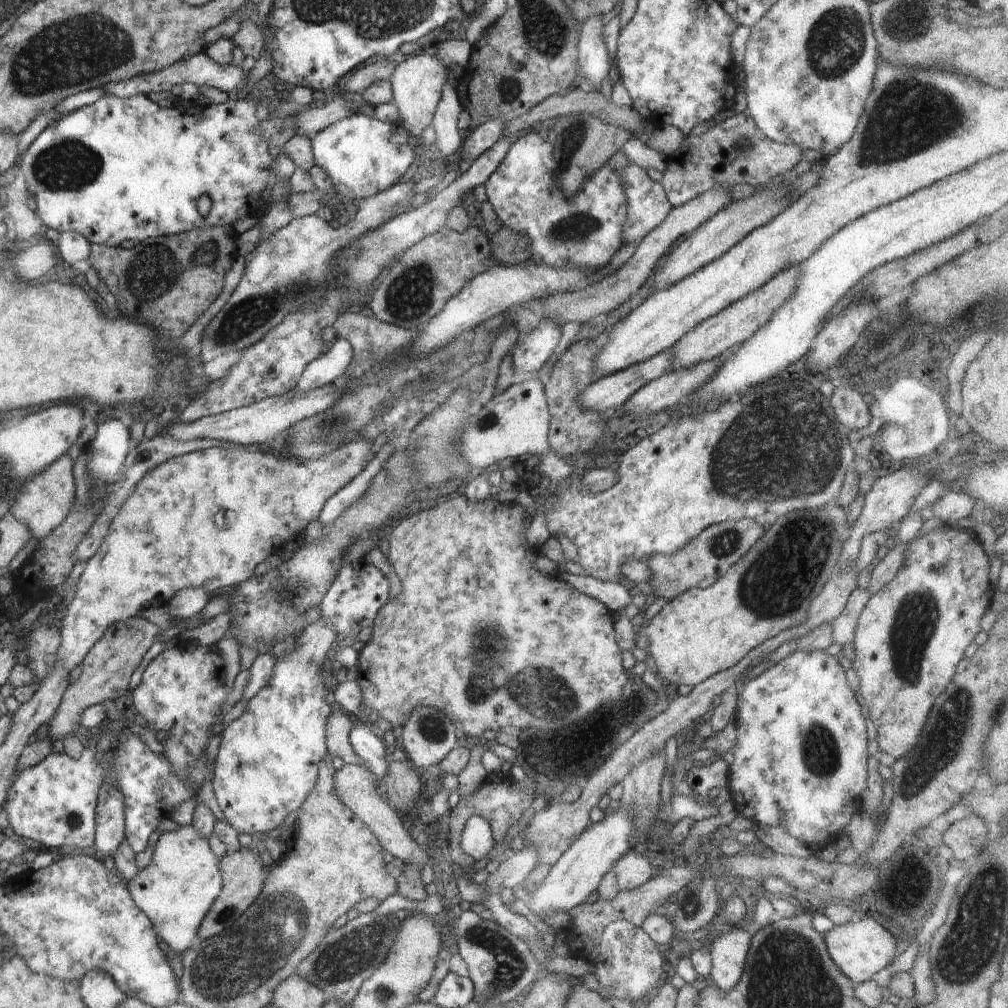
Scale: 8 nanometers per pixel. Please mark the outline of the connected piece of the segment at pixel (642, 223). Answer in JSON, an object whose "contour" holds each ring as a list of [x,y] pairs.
{"contour":[[[635,165],[624,166],[619,170],[621,188],[625,191],[626,217],[622,230],[622,245],[638,242],[641,237],[657,228],[673,208],[664,193],[660,182],[651,180],[646,170]]]}

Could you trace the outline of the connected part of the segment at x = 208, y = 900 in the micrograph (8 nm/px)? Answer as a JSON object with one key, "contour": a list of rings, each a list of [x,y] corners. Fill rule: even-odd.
{"contour":[[[180,824],[176,831],[162,833],[154,848],[151,864],[147,868],[139,870],[136,876],[129,881],[129,890],[133,902],[145,911],[155,932],[173,951],[183,954],[198,940],[197,931],[201,926],[202,918],[222,889],[222,876],[219,872],[220,859],[213,854],[208,839],[198,835],[198,832],[191,825],[183,826]]]}

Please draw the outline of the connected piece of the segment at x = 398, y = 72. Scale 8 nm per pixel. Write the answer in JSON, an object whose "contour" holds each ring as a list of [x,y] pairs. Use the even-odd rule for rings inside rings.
{"contour":[[[420,54],[420,56],[403,57],[400,64],[396,64],[392,72],[391,90],[393,91],[392,102],[398,108],[400,124],[408,130],[412,137],[420,136],[421,132],[433,122],[438,102],[441,100],[441,91],[448,82],[448,74],[445,65],[436,55]]]}

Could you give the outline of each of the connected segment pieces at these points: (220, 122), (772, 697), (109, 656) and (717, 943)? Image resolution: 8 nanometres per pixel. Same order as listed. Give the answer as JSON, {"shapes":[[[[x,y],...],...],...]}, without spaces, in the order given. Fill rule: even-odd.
{"shapes":[[[[105,95],[91,106],[86,106],[72,113],[63,115],[55,120],[52,126],[48,126],[24,152],[22,163],[20,164],[22,175],[24,176],[27,192],[36,201],[37,213],[48,229],[56,232],[74,232],[84,236],[88,242],[105,245],[108,247],[118,247],[124,240],[134,242],[145,241],[156,236],[168,236],[200,226],[221,226],[234,222],[236,218],[244,218],[249,214],[250,202],[259,199],[259,195],[266,190],[270,190],[274,183],[271,171],[272,160],[268,155],[267,144],[260,139],[259,123],[255,110],[256,105],[250,104],[242,97],[232,97],[224,104],[196,105],[190,106],[192,112],[184,112],[180,108],[160,108],[152,102],[146,95],[135,95],[128,99],[122,99],[115,95]],[[206,195],[212,201],[212,209],[206,217],[201,216],[197,210],[197,200],[200,196]]],[[[810,650],[795,651],[781,662],[770,661],[744,682],[738,692],[734,719],[738,724],[738,740],[733,748],[734,762],[728,767],[728,784],[731,801],[734,802],[734,814],[742,815],[756,825],[782,827],[794,841],[800,842],[815,854],[824,850],[831,842],[835,842],[845,832],[854,816],[863,811],[862,798],[868,785],[867,759],[869,758],[865,719],[862,716],[860,704],[847,684],[845,670],[839,664],[838,657],[828,655],[824,651]]],[[[142,616],[111,625],[104,637],[89,651],[85,661],[81,663],[80,678],[70,683],[60,702],[60,708],[49,722],[48,737],[52,742],[64,739],[75,731],[81,723],[81,713],[90,706],[114,701],[123,696],[129,688],[132,674],[138,668],[145,654],[160,639],[162,630]]],[[[738,928],[728,934],[713,936],[708,952],[711,957],[710,979],[714,987],[730,991],[738,984],[744,973],[750,944],[750,934]]]]}

